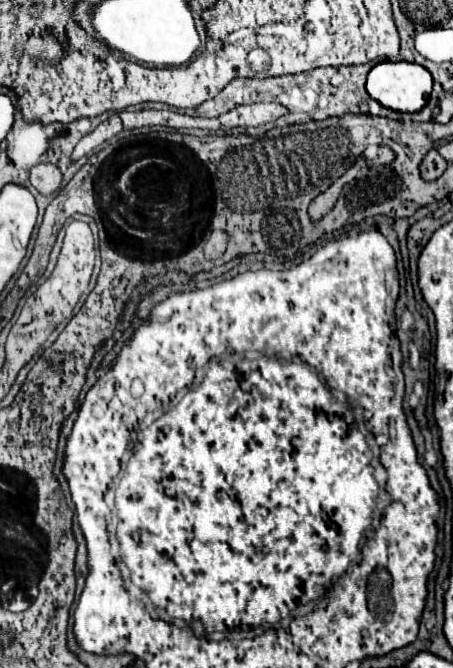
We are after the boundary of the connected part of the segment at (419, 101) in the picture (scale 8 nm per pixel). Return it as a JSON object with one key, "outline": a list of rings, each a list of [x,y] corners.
{"outline":[[[407,61],[377,63],[367,75],[367,93],[383,107],[387,107],[391,111],[399,111],[399,113],[421,111],[427,105],[431,87],[433,87],[431,73],[425,67],[421,67],[417,63],[407,63]]]}

